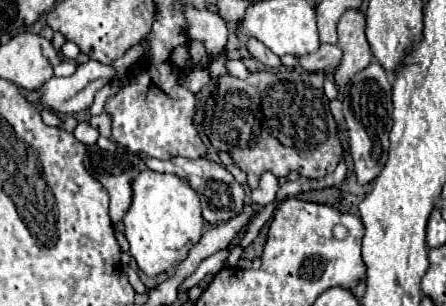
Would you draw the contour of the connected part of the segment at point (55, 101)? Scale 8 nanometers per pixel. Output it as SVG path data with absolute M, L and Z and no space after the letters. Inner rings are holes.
M91 60L79 64L77 72L67 78L53 76L43 86L43 106L51 108L57 114L75 114L93 104L93 96L99 88L111 82L115 72L111 66Z

